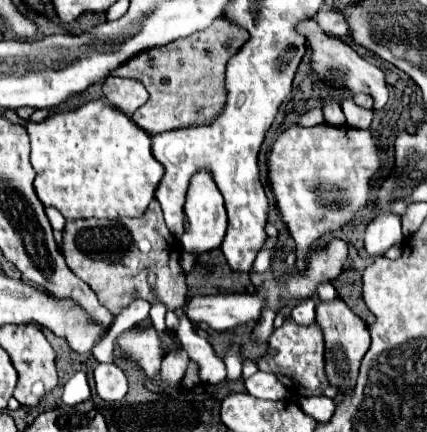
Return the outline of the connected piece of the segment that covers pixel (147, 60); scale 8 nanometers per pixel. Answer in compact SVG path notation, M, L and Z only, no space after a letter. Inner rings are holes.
M217 18L217 22L207 30L175 40L175 44L167 44L165 48L145 52L145 56L129 60L125 68L117 68L117 72L113 74L141 80L149 92L149 100L137 112L133 112L135 124L139 124L149 134L159 134L175 128L211 122L217 112L223 110L227 100L225 66L235 54L235 48L241 48L245 42L245 30L229 24L223 18ZM141 68L145 70L141 72Z

